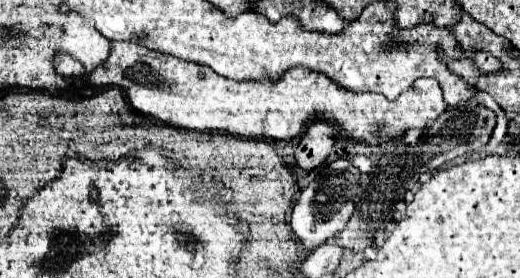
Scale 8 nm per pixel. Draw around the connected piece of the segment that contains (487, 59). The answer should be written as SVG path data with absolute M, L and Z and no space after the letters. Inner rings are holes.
M478 51L476 55L472 55L474 59L474 67L480 71L480 75L488 75L488 73L498 73L504 69L504 65L500 63L500 59L496 59L490 53L482 53Z

